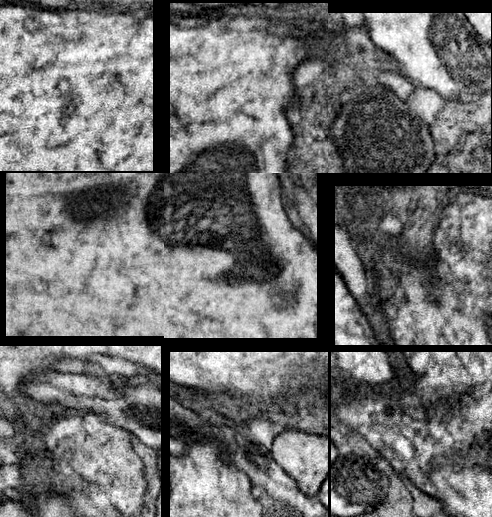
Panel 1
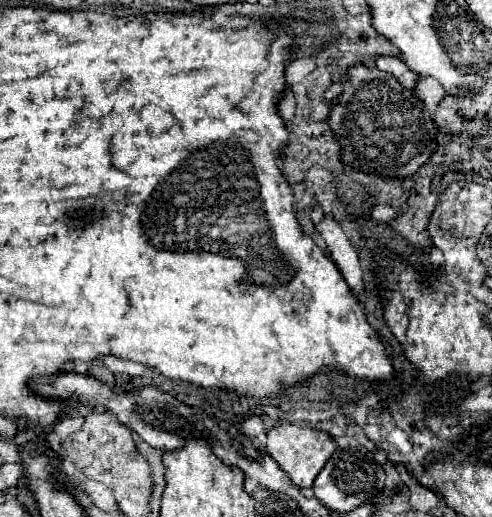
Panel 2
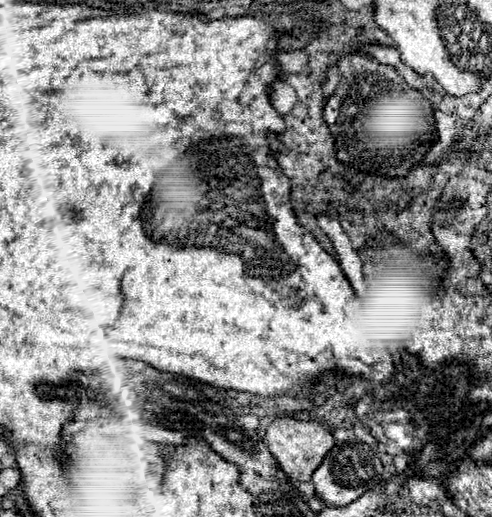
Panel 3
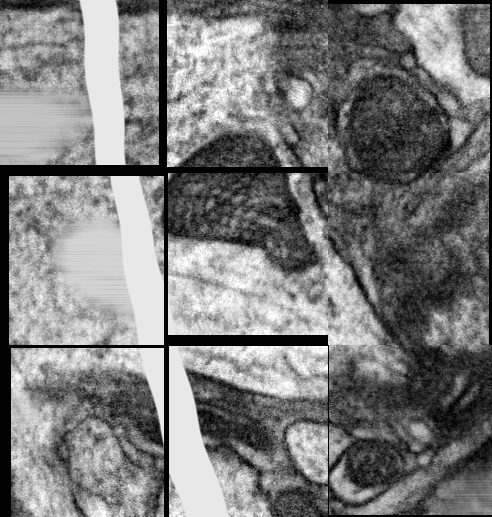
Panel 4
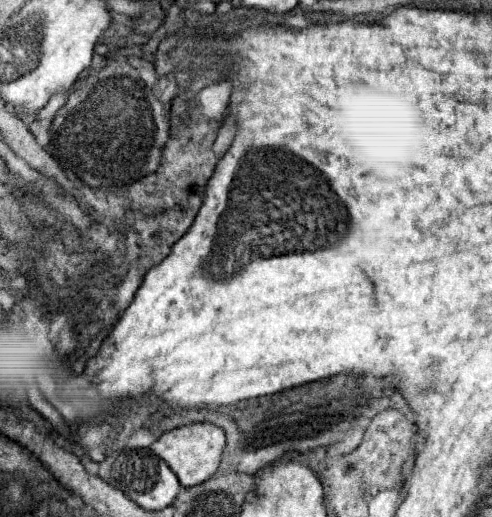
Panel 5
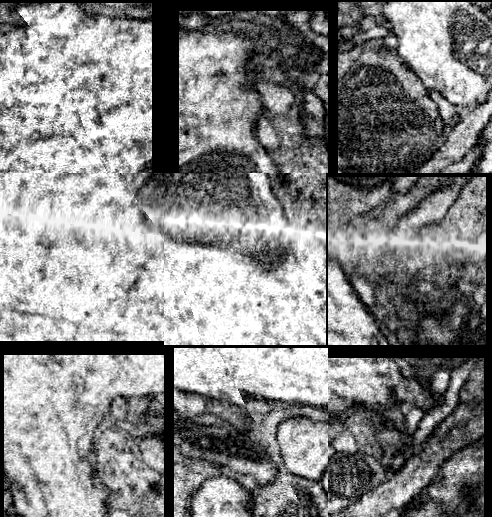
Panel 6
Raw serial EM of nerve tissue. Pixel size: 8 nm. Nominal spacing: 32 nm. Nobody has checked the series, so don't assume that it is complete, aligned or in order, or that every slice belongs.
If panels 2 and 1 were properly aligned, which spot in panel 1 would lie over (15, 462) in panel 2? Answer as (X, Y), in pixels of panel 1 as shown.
(12, 463)

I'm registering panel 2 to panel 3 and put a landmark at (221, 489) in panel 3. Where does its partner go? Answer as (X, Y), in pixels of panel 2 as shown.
(222, 495)

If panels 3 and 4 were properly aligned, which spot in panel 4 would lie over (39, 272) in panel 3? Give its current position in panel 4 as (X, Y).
(31, 273)

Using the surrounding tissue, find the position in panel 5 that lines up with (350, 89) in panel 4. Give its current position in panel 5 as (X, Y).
(152, 89)

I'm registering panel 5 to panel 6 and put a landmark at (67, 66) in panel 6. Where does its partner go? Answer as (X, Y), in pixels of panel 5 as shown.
(400, 74)

